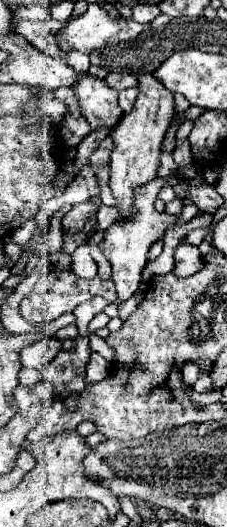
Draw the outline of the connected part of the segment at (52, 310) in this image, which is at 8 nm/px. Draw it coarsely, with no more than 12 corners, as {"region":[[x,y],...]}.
{"region":[[53,270],[19,304],[47,324],[93,296],[117,300],[111,280]]}

